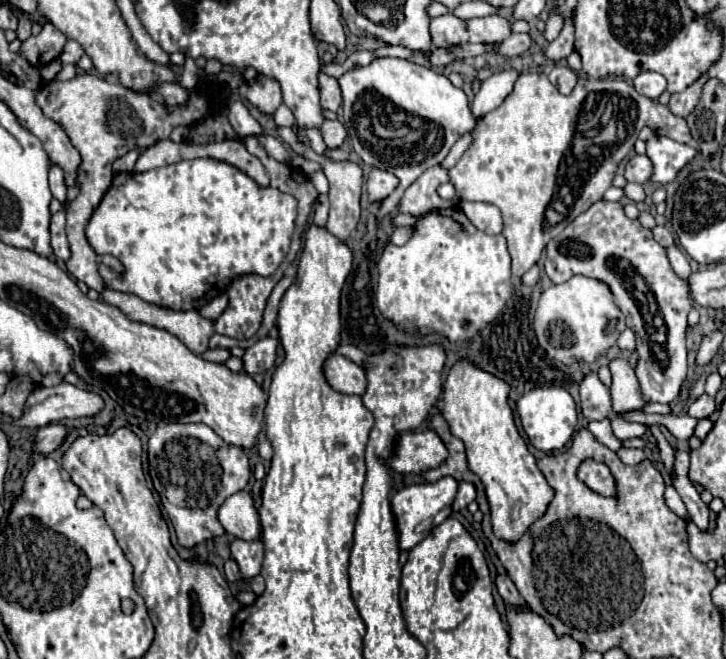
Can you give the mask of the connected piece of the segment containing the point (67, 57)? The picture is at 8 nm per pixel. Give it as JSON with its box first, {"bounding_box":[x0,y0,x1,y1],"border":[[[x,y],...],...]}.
{"bounding_box":[59,39,83,63],"border":[[[69,39],[67,43],[65,43],[65,47],[63,47],[63,51],[61,51],[61,55],[59,55],[59,59],[61,59],[61,63],[77,63],[79,61],[79,57],[83,55],[83,49],[81,49],[81,45],[77,43],[77,41],[73,41],[73,39]]]}

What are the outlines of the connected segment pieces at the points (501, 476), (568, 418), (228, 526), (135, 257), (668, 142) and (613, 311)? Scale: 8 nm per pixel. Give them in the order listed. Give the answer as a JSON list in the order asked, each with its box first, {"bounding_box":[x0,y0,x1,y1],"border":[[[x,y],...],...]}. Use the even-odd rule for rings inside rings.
[{"bounding_box":[443,359,553,541],"border":[[[459,359],[447,375],[443,391],[443,417],[455,437],[465,443],[469,469],[481,477],[491,505],[491,523],[497,537],[517,541],[525,529],[541,517],[553,499],[543,473],[537,469],[535,457],[521,439],[513,411],[507,403],[509,385],[499,377],[479,369],[469,359]],[[521,503],[517,519],[511,517],[513,505]]]},{"bounding_box":[517,387,577,451],"border":[[[537,387],[531,389],[529,393],[525,393],[519,401],[517,401],[517,413],[521,417],[521,425],[531,441],[531,445],[539,451],[555,451],[561,449],[575,433],[577,427],[577,407],[573,397],[569,395],[569,391],[565,391],[563,387]]]},{"bounding_box":[219,491,261,539],"border":[[[249,491],[229,495],[219,507],[219,521],[223,529],[235,537],[253,539],[261,535],[259,513],[253,509],[253,497]]]},{"bounding_box":[85,159,297,311],"border":[[[191,159],[145,173],[117,173],[99,207],[93,211],[85,227],[85,237],[97,255],[111,253],[125,265],[123,275],[99,265],[105,287],[133,293],[147,303],[173,311],[193,311],[225,293],[229,283],[241,275],[257,273],[267,277],[275,273],[289,251],[295,217],[297,201],[287,193],[259,187],[249,175],[225,161]]]},{"bounding_box":[647,135,697,183],"border":[[[653,135],[647,141],[647,157],[653,161],[653,177],[651,181],[655,183],[671,183],[677,173],[697,155],[697,151],[689,145],[677,143],[669,137],[661,137],[661,135]]]},{"bounding_box":[535,275,625,365],"border":[[[575,275],[565,283],[545,289],[535,313],[535,333],[541,347],[549,353],[549,357],[565,365],[575,361],[593,363],[617,343],[617,337],[625,331],[625,327],[625,317],[617,307],[611,289],[603,281],[585,275]]]}]

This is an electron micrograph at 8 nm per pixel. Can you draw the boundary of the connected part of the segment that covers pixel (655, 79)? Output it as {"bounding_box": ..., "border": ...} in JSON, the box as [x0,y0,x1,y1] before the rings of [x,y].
{"bounding_box":[633,71,667,99],"border":[[[643,71],[633,79],[633,87],[637,89],[637,93],[641,93],[649,99],[659,99],[659,95],[667,87],[667,81],[663,75],[659,75],[655,71]]]}

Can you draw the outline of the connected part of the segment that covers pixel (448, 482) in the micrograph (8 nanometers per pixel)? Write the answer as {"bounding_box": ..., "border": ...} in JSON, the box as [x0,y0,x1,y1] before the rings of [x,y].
{"bounding_box":[391,477,459,549],"border":[[[443,477],[437,483],[409,485],[391,497],[391,507],[393,507],[395,519],[397,519],[399,547],[401,549],[413,549],[413,545],[423,541],[431,533],[431,527],[441,525],[451,515],[453,501],[457,495],[457,485],[459,483],[453,477]]]}

